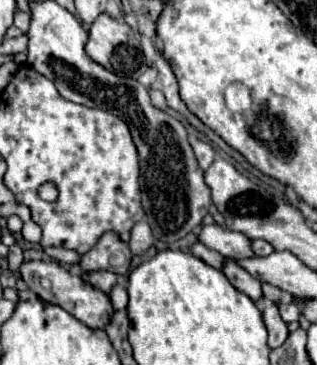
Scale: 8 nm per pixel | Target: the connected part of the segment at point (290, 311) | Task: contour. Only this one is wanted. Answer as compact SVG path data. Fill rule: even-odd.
M288 303L288 305L278 305L280 309L280 315L286 323L292 323L292 321L298 321L300 319L300 311L298 311L298 305L296 303Z

